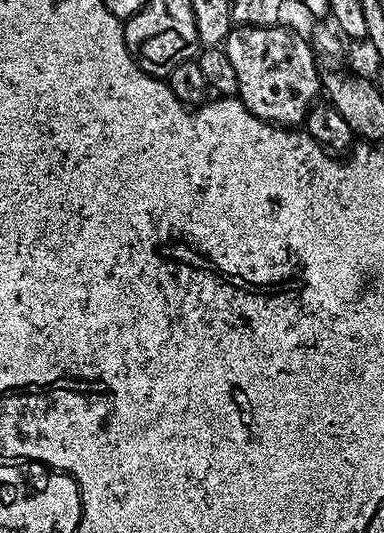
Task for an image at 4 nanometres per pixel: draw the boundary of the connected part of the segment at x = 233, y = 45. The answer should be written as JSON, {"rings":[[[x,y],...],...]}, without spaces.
{"rings":[[[241,25],[231,28],[225,39],[224,48],[232,68],[236,71],[238,100],[244,102],[248,111],[262,121],[269,121],[279,127],[298,127],[305,122],[306,112],[320,97],[320,68],[314,62],[315,50],[311,42],[293,33],[290,29],[282,29],[277,25]]]}

